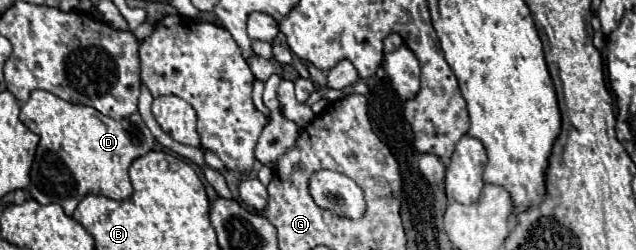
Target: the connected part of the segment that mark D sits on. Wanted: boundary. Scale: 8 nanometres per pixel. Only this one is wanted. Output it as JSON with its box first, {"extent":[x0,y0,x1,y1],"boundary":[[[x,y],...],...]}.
{"extent":[20,90,154,216],"boundary":[[[34,90],[30,94],[30,100],[26,104],[22,104],[20,120],[32,132],[36,132],[40,136],[36,158],[34,158],[34,164],[30,170],[30,178],[32,178],[30,194],[40,204],[58,202],[68,216],[72,216],[78,202],[88,194],[102,194],[102,196],[112,198],[112,200],[126,200],[132,194],[132,184],[128,178],[128,168],[130,168],[132,160],[148,154],[154,146],[154,136],[146,128],[140,114],[134,114],[134,116],[124,118],[124,120],[114,120],[110,116],[100,114],[92,106],[70,104],[70,102],[50,94],[46,90]]]}

